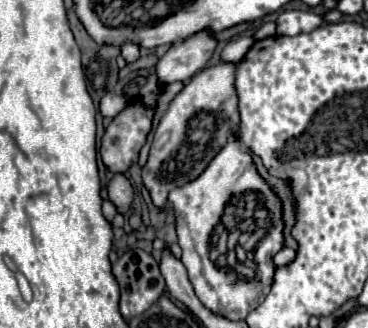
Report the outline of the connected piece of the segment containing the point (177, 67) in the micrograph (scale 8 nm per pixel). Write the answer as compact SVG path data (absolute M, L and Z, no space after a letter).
M202 31L182 43L172 45L154 67L158 85L188 81L192 75L204 69L214 49L216 49L216 39L210 31Z

